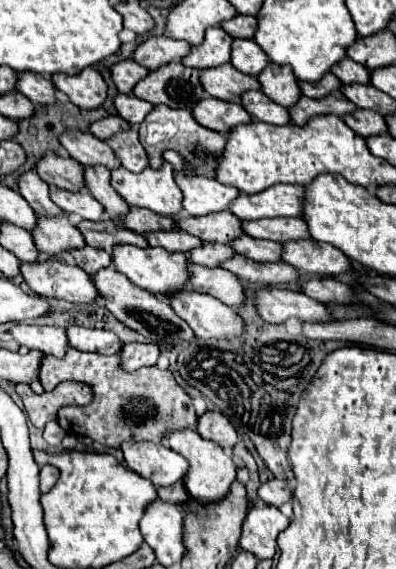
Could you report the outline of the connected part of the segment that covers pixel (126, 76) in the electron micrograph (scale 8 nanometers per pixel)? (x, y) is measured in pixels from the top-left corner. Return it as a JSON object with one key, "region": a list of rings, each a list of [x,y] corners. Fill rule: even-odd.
{"region":[[[122,60],[112,66],[112,80],[122,94],[132,94],[136,82],[148,76],[148,70],[138,66],[134,60]]]}

